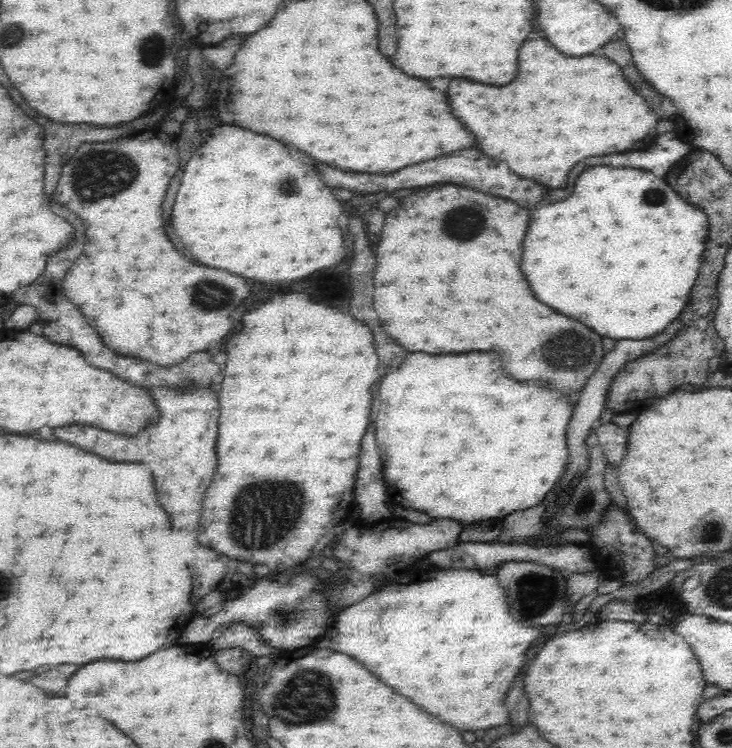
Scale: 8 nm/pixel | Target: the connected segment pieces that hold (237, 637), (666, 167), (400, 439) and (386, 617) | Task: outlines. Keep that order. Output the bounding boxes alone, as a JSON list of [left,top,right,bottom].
[[206,626,280,659],[602,132,694,178],[376,354,572,524],[330,570,540,732]]

